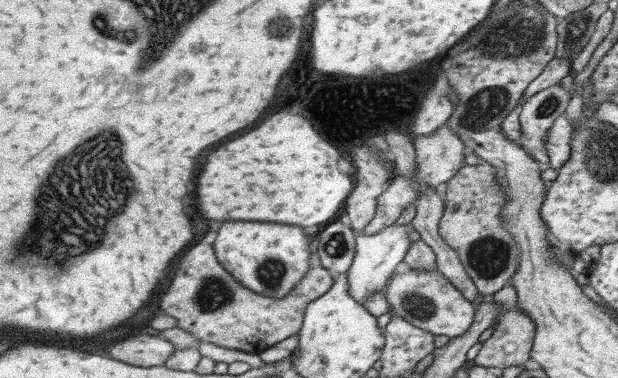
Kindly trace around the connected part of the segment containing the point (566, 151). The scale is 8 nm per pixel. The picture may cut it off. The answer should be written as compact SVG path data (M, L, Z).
M560 115L548 132L546 140L546 149L550 155L551 161L548 165L554 170L559 170L571 158L571 140L574 136L574 127L572 121L564 115Z

